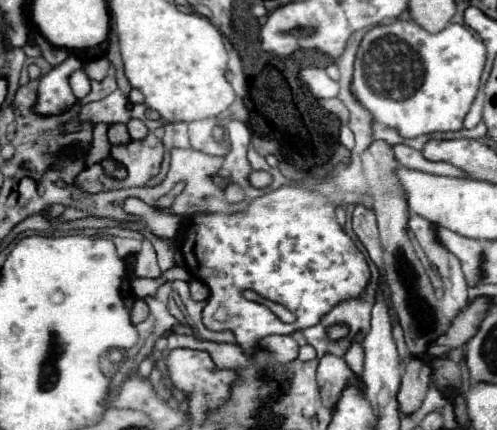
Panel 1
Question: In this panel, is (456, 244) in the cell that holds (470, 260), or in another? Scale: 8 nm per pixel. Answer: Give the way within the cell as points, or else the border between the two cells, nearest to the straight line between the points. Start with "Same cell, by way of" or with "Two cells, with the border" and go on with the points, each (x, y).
Same cell, by way of (465, 251)

